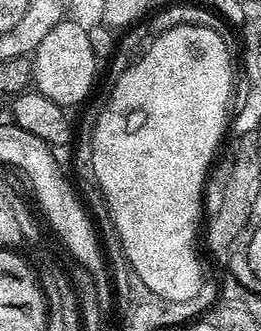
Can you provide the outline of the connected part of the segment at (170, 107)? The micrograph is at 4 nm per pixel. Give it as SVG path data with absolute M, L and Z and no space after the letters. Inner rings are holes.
M181 25L176 27L172 31L168 31L164 35L160 35L152 43L152 47L136 62L132 67L128 67L128 71L124 71L124 75L120 75L113 82L114 86L110 89L110 98L105 98L102 114L98 116L98 122L96 123L96 131L94 132L94 150L92 151L92 163L90 164L92 170L93 180L98 180L98 185L102 188L102 193L106 196L106 205L110 208L110 217L114 220L114 229L118 232L118 241L122 244L122 249L126 252L127 266L131 270L134 270L136 275L140 277L147 284L150 291L154 292L157 296L162 296L164 300L188 300L192 299L198 291L204 280L204 273L202 273L202 265L198 262L198 253L194 250L194 240L200 237L200 229L198 233L198 216L200 218L204 213L204 186L207 183L208 170L211 168L212 162L215 160L216 154L219 152L220 146L218 144L222 141L222 132L226 129L226 108L230 105L230 84L234 81L234 73L230 70L230 49L226 46L227 38L221 33L217 33L215 29L209 29L208 27L200 27L199 25Z

